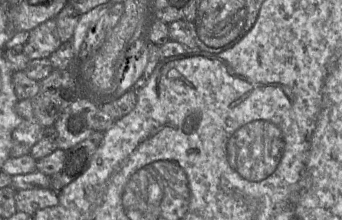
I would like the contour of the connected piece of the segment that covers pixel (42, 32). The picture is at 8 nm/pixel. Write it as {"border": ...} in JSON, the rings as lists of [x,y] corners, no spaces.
{"border":[[[51,18],[29,31],[28,41],[22,52],[30,60],[49,58],[61,44],[57,33],[56,20]]]}

